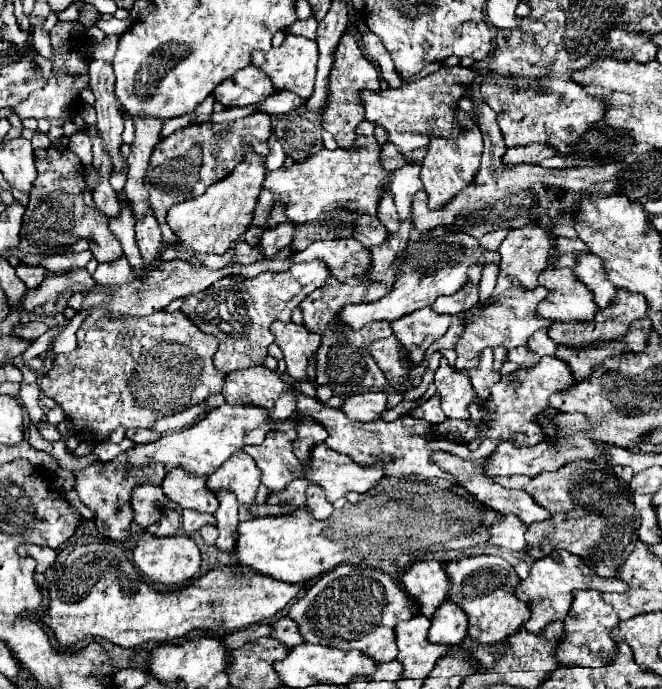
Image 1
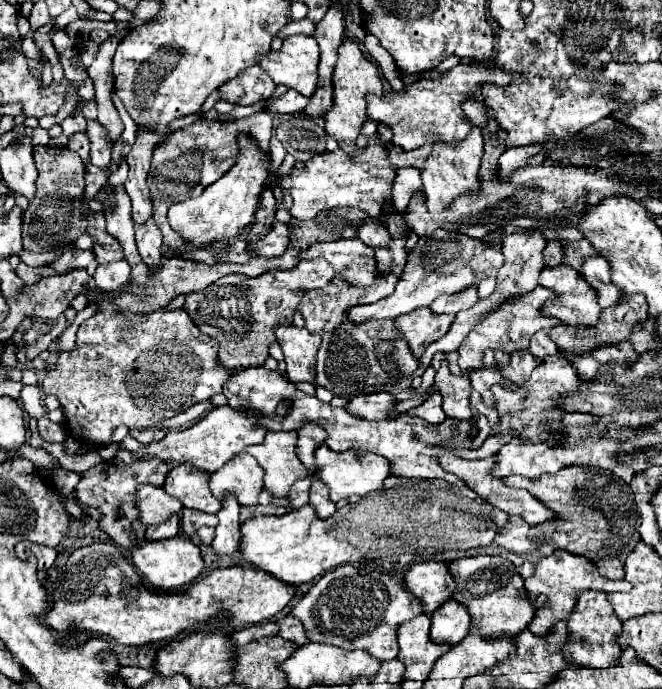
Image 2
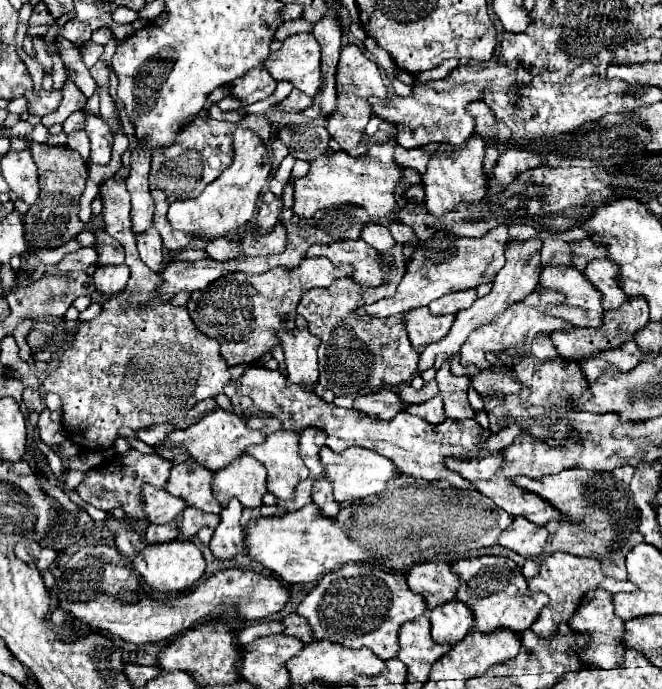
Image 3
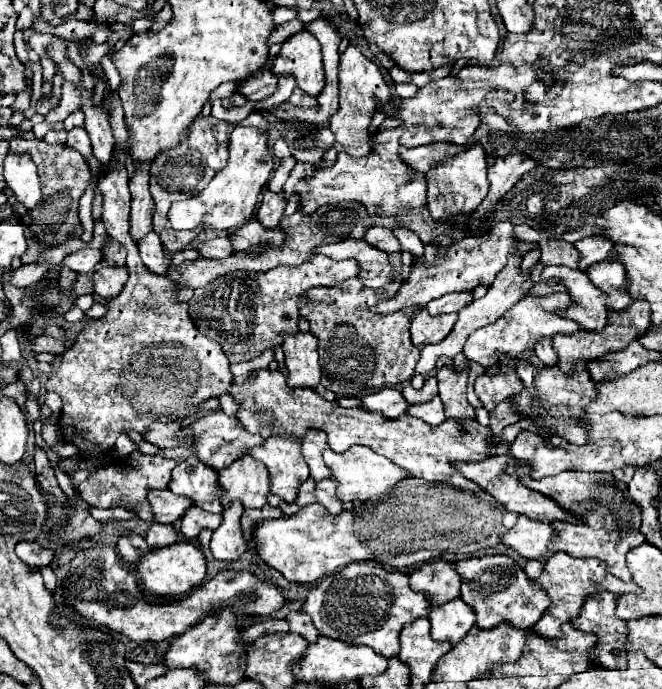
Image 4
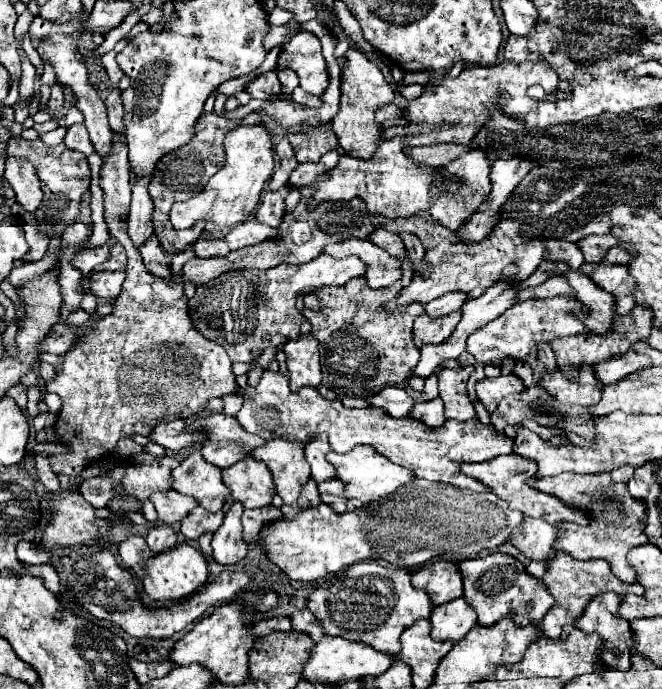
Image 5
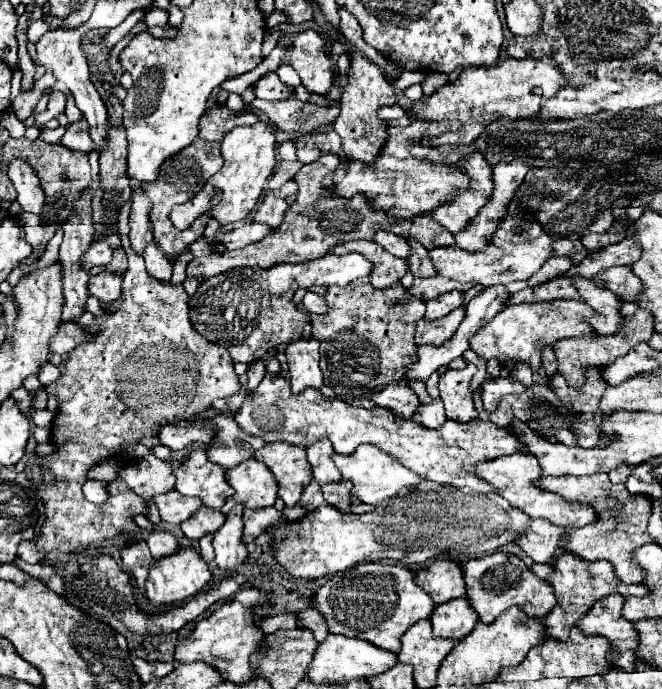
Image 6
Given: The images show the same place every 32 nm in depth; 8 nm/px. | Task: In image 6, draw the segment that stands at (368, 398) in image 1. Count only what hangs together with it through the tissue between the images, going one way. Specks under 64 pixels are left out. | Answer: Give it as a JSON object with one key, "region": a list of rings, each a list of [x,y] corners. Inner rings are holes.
{"region":[[[390,384],[388,388],[376,392],[372,400],[382,408],[394,410],[402,418],[412,418],[420,408],[420,400],[408,384]]]}

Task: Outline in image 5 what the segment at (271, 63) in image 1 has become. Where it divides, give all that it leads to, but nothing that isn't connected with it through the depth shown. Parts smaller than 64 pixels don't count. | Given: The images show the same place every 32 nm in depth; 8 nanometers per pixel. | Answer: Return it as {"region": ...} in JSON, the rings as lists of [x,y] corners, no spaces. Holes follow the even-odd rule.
{"region":[[[296,32],[292,36],[282,48],[278,68],[292,68],[308,94],[322,96],[328,88],[328,66],[320,52],[320,40],[312,32]]]}

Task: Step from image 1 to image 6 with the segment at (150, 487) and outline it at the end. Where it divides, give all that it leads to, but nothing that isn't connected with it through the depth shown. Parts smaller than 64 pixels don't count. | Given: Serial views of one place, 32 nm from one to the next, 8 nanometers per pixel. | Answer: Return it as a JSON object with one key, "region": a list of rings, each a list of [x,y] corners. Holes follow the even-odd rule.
{"region":[[[170,490],[168,494],[160,494],[154,498],[160,516],[164,522],[170,524],[182,524],[184,520],[188,520],[188,516],[194,516],[196,510],[200,510],[204,504],[200,504],[200,500],[190,498],[190,496],[182,496],[176,490]]]}

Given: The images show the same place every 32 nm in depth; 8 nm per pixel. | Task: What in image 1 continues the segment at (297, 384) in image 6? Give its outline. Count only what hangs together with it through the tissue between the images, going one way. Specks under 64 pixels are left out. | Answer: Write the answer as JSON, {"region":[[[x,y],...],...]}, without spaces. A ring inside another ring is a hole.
{"region":[[[274,322],[272,332],[276,336],[278,346],[284,352],[284,362],[288,366],[288,374],[294,382],[308,380],[308,364],[316,356],[320,348],[320,334],[308,332],[304,326],[296,326],[294,322]]]}

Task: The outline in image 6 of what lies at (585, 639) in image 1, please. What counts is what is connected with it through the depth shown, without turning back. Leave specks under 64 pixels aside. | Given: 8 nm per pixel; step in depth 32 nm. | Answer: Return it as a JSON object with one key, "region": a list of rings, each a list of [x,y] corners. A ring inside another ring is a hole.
{"region":[[[612,594],[598,600],[590,612],[580,620],[580,630],[586,636],[606,636],[612,642],[608,660],[614,668],[634,672],[636,670],[636,648],[640,638],[630,620],[622,616],[624,596]]]}

